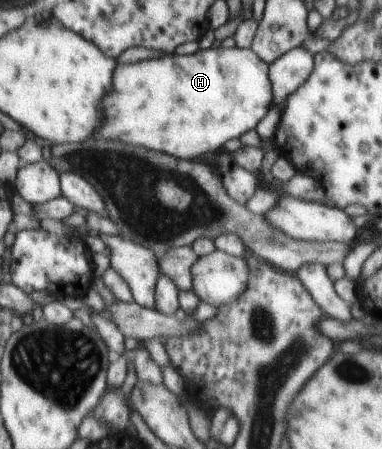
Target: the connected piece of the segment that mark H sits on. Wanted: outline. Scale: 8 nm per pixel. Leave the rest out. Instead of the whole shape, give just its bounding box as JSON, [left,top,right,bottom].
[99,46,273,159]

